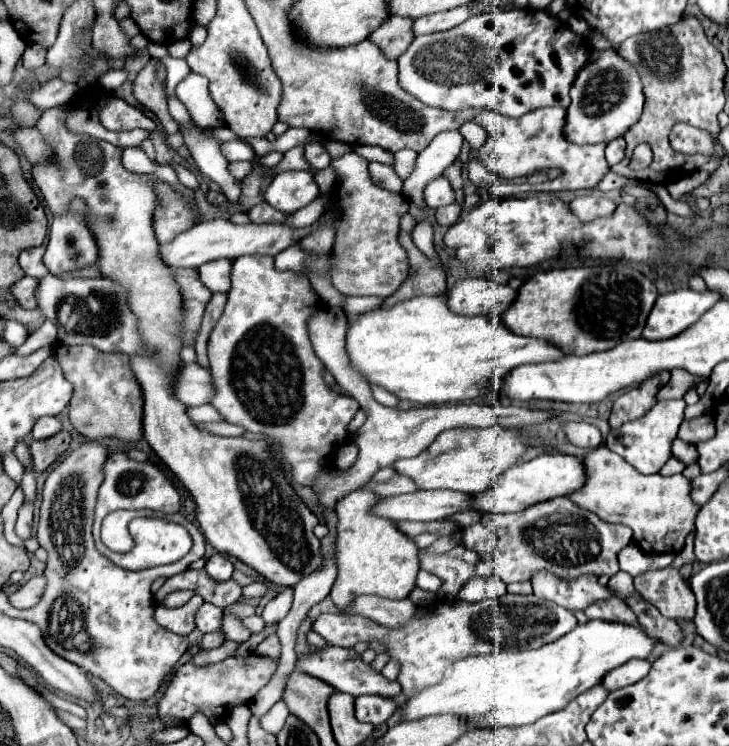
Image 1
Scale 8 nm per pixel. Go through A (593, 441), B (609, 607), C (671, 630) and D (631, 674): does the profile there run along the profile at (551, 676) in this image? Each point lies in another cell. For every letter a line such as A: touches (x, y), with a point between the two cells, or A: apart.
A: apart
B: touches (615, 621)
C: touches (649, 633)
D: touches (622, 664)

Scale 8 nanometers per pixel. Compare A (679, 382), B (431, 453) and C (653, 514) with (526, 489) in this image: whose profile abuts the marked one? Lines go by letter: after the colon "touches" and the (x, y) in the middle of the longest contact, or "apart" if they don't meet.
A: apart
B: touches (497, 477)
C: touches (585, 479)

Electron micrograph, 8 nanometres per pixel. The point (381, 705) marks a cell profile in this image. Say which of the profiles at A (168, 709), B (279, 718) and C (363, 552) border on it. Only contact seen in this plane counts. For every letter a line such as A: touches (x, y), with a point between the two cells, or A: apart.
A: apart
B: apart
C: apart

